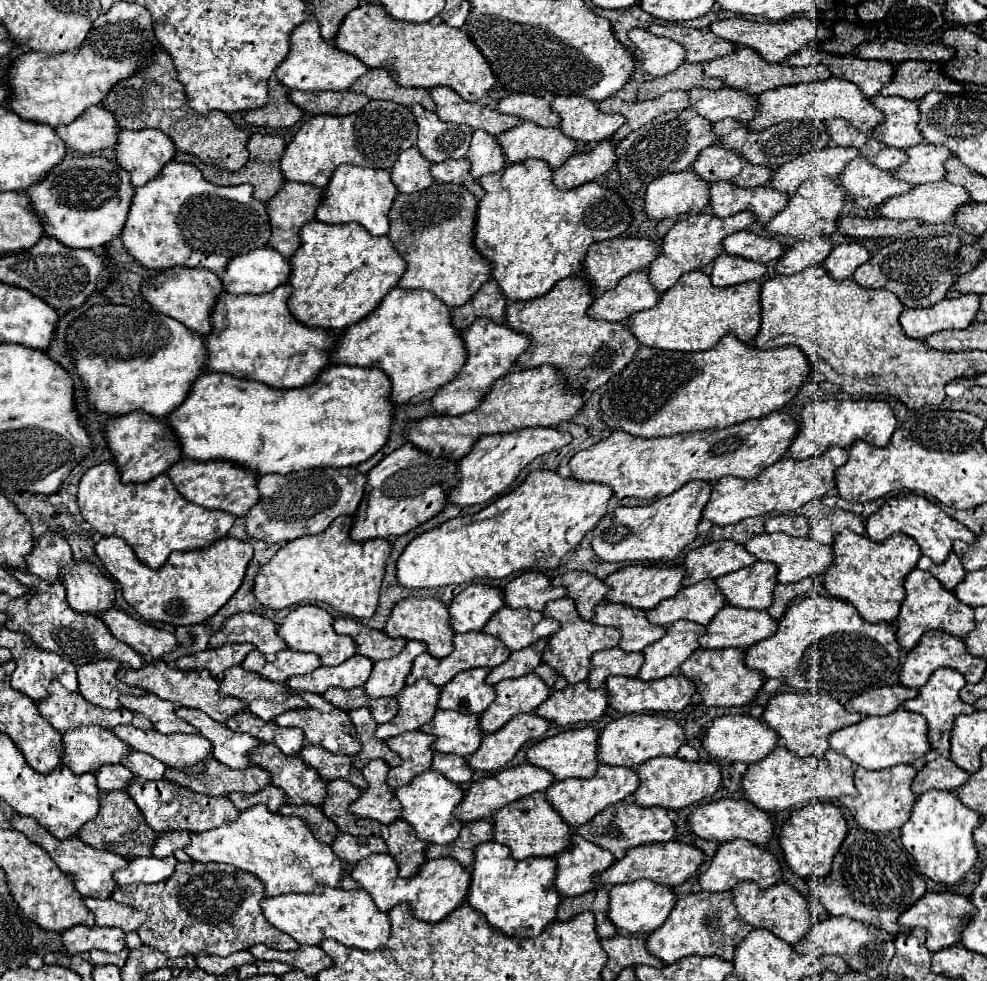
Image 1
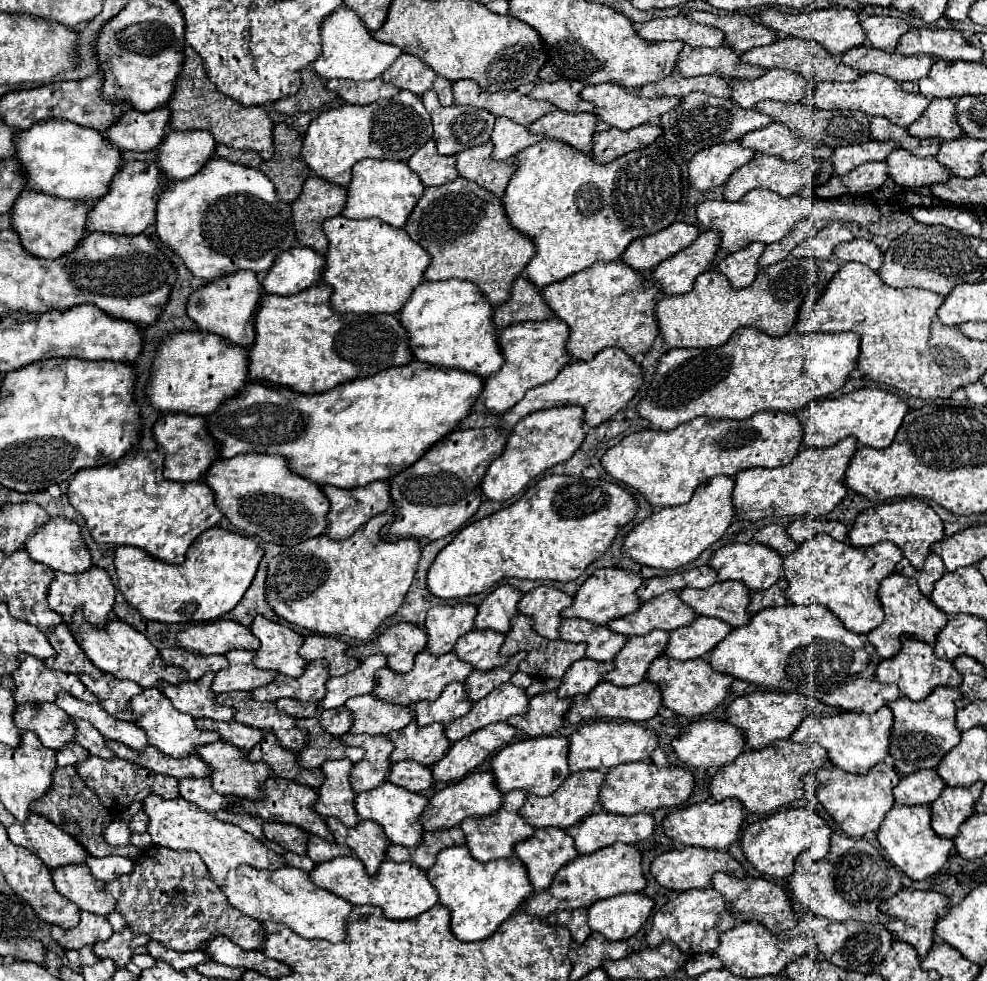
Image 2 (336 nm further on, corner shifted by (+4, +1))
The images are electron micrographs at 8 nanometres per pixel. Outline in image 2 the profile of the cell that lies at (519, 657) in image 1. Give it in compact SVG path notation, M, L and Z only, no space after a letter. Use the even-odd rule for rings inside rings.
M516 653L514 657L510 657L510 661L504 667L498 667L498 669L486 671L486 673L484 671L472 671L468 675L468 679L464 681L468 699L472 699L472 703L476 703L476 701L484 699L492 689L510 681L510 677L518 671L518 663L522 659L524 659L524 653Z

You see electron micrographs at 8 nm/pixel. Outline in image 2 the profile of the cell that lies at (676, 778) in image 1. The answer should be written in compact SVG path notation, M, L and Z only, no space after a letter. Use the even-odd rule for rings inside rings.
M652 761L626 763L612 767L606 773L606 779L600 787L600 805L608 813L620 815L636 815L636 813L652 813L660 807L678 807L688 801L694 787L694 777L688 769L682 767L656 767Z

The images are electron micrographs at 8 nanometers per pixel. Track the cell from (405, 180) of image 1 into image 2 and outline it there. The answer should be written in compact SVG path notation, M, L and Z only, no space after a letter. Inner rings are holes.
M432 139L410 157L408 165L418 173L418 177L422 179L422 183L426 187L450 183L460 175L458 169L456 169L454 155L452 157L438 155L436 145L432 143Z

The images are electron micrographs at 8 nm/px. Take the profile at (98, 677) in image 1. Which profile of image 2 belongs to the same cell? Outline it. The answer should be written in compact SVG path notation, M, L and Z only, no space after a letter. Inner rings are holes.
M60 623L58 627L54 627L48 633L48 641L54 647L56 655L50 659L44 659L46 667L50 669L60 669L64 673L88 673L94 679L98 679L102 675L102 671L98 667L94 667L90 663L90 659L86 659L86 653L82 651L82 647L78 645L78 641L74 639L72 631L68 629L66 623Z

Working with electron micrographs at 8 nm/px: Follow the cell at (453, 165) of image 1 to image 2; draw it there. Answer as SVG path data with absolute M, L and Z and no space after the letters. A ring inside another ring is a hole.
M484 143L472 149L466 149L456 155L458 171L462 177L478 183L480 187L502 197L510 177L516 171L516 165L510 161L492 159L492 143Z

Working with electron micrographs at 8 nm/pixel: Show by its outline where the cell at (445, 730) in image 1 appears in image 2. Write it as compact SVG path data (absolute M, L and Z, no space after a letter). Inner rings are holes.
M410 721L402 731L396 733L392 743L394 743L394 751L390 755L392 763L416 761L426 767L442 759L446 749L450 747L450 741L444 737L442 723L418 727L414 721Z

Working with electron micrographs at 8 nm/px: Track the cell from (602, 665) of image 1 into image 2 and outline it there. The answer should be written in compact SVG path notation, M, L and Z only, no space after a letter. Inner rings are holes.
M580 659L574 661L574 665L566 671L566 675L560 679L558 695L562 697L574 697L578 693L590 693L596 683L604 679L604 673L612 671L612 663L600 663L592 659Z

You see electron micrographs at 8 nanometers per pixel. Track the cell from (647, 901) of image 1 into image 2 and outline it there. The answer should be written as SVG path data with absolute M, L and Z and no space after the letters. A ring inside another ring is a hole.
M644 893L616 895L588 909L588 925L608 941L626 941L646 923L652 907L654 901Z

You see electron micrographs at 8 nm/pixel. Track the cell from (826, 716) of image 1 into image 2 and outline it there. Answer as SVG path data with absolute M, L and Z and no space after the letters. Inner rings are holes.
M756 691L756 693L748 693L744 697L734 699L726 709L726 715L728 715L726 721L744 733L748 747L762 749L776 739L788 739L794 733L794 729L800 725L800 721L808 715L836 715L836 713L838 713L838 709L828 707L822 701L800 695L800 693Z

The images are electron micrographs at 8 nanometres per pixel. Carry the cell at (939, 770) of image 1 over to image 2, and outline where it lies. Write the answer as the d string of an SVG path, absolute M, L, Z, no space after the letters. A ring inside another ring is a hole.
M922 769L914 775L906 775L894 787L894 801L900 805L930 805L940 797L946 785L934 769Z

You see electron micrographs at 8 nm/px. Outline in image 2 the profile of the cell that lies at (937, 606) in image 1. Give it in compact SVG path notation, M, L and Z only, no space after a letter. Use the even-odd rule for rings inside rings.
M892 573L890 577L886 577L880 583L878 599L880 599L880 605L884 609L884 621L874 631L868 633L868 641L876 647L876 653L882 659L890 659L900 651L900 635L912 635L918 641L934 645L936 635L948 623L946 613L940 611L938 607L934 607L934 603L918 591L918 585L910 577L904 577L898 573Z

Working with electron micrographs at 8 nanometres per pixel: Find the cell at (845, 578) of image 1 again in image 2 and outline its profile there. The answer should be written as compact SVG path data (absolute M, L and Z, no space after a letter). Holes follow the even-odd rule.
M818 533L798 545L794 553L784 557L782 569L788 581L786 599L792 605L824 605L844 623L848 631L866 635L876 629L884 617L876 595L880 581L894 573L894 567L902 557L902 551L890 541L876 543L868 549L856 549L848 543L834 541L826 533Z

